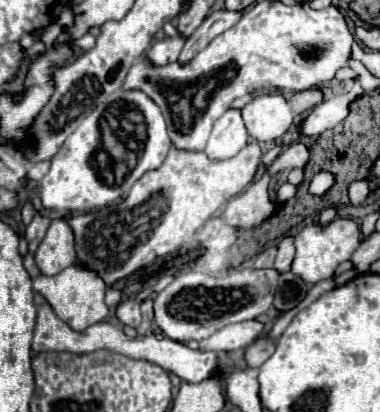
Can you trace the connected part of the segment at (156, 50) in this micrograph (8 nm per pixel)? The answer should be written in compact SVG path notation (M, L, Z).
M181 36L157 40L147 50L147 62L151 62L153 66L165 66L171 62L177 62L177 56L179 56L183 44L185 44L185 38L181 38Z

